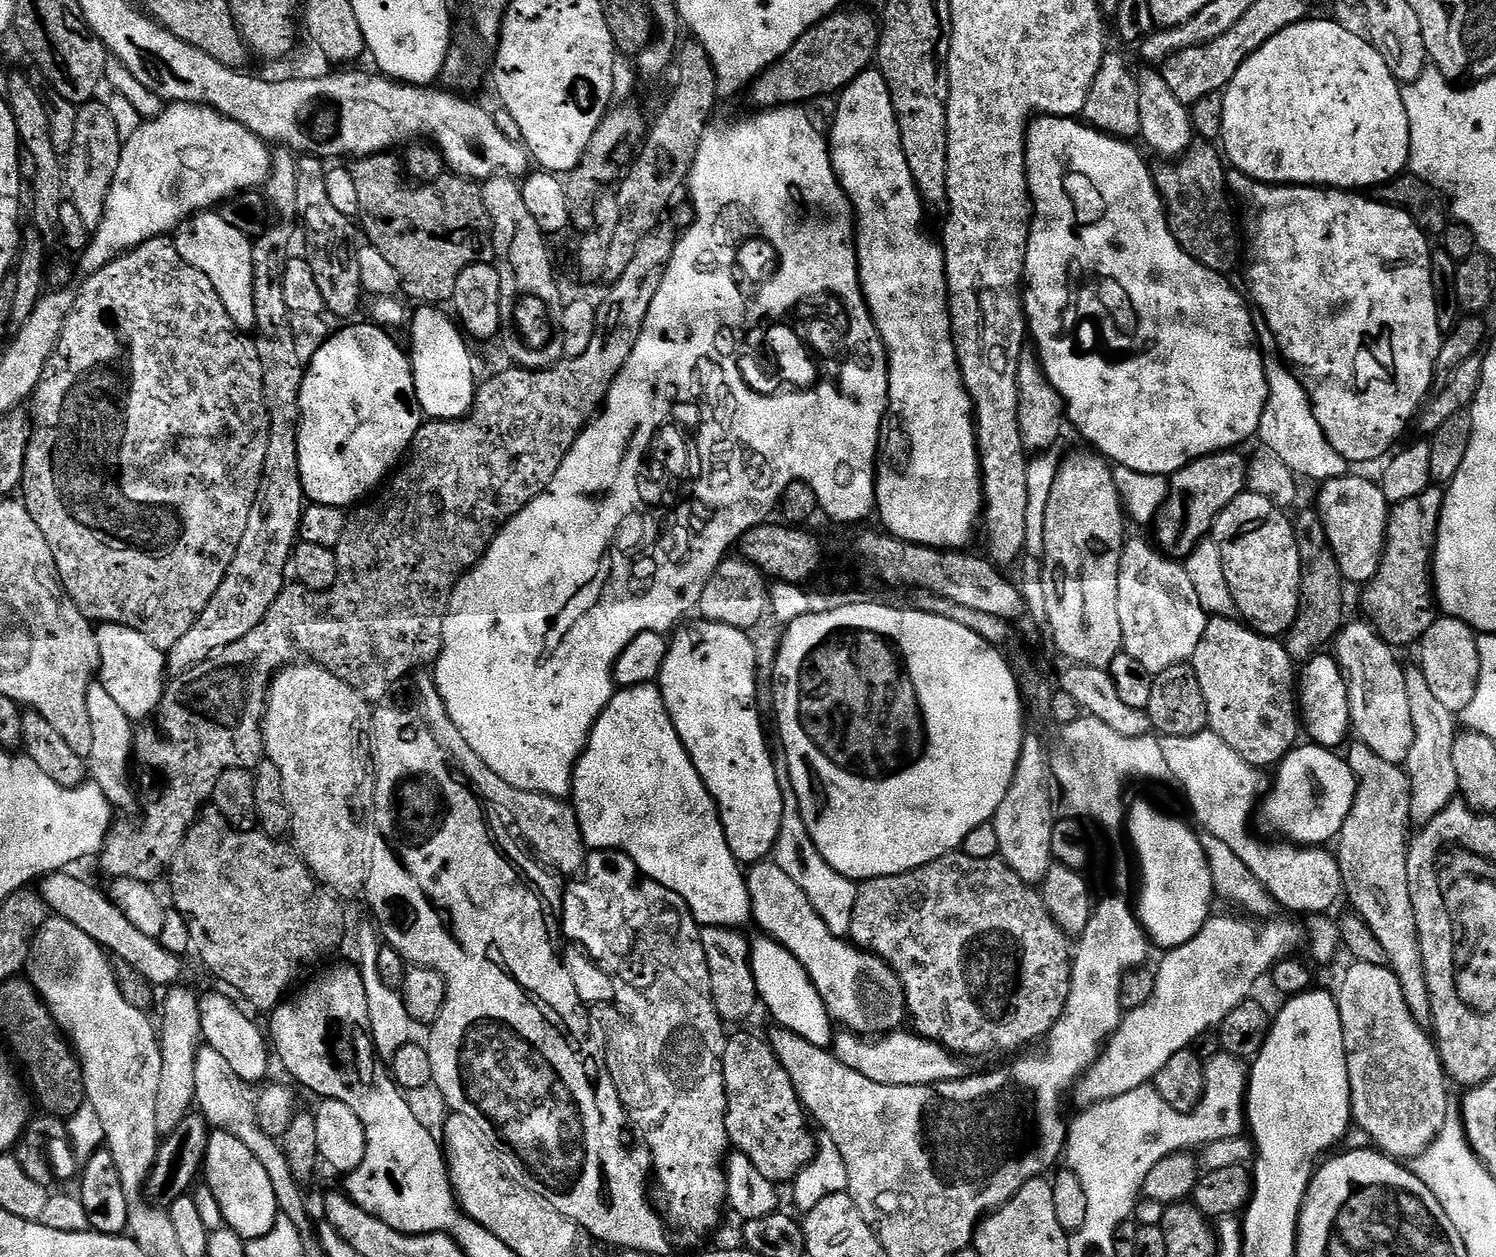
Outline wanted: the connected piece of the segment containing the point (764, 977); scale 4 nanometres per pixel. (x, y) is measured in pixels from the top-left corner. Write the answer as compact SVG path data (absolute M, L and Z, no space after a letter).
M775 946L776 948L752 949L752 973L756 978L756 990L759 999L772 1011L775 1023L781 1028L789 1028L797 1032L806 1042L819 1048L828 1048L834 1040L834 1019L818 990L803 975L783 976L784 968L796 968L798 961L789 948Z

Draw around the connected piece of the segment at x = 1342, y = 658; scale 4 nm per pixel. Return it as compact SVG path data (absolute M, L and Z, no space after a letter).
M1345 623L1334 641L1334 655L1336 659L1339 660L1340 667L1343 668L1345 677L1348 681L1348 701L1350 702L1350 710L1352 711L1351 727L1354 729L1355 735L1356 732L1360 735L1357 737L1360 737L1361 743L1370 746L1380 758L1386 758L1391 764L1403 765L1410 754L1410 746L1414 746L1414 718L1410 718L1410 694L1406 694L1406 678L1404 677L1405 665L1403 663L1399 664L1399 662L1396 661L1397 649L1389 644L1388 641L1384 639L1383 635L1376 631L1371 623L1363 623L1364 624Z

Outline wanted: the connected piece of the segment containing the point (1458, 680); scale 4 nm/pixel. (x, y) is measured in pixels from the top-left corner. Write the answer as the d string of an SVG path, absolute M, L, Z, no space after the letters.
M1444 614L1433 622L1430 630L1426 630L1418 641L1418 667L1426 674L1426 682L1430 682L1434 696L1442 702L1442 706L1446 706L1446 710L1454 714L1463 714L1466 706L1470 706L1470 698L1474 698L1474 690L1478 686L1480 655L1476 638L1477 633L1471 624Z

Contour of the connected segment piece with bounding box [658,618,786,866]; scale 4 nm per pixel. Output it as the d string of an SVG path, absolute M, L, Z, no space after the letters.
M695 619L681 623L671 633L658 687L664 702L680 704L678 716L684 714L684 724L690 722L688 728L696 728L696 732L700 732L698 728L702 728L702 732L710 732L712 724L714 730L720 730L720 800L716 804L716 811L720 814L730 850L741 865L751 866L765 859L775 849L782 814L786 811L780 776L776 773L776 764L772 761L772 752L764 737L764 724L760 721L760 708L756 705L756 644L743 628L715 619Z

